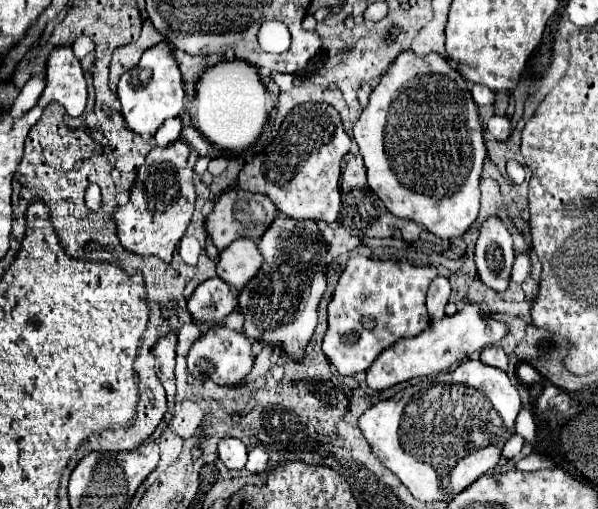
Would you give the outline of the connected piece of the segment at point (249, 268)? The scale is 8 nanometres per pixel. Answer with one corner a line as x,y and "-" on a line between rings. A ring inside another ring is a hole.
240,238
220,252
218,276
234,290
242,290
246,282
260,272
262,262
264,260
258,246
248,238

